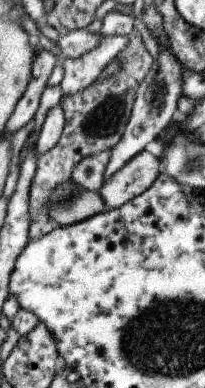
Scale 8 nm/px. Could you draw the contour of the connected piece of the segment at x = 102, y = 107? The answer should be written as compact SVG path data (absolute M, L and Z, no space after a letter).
M133 33L130 37L131 42L125 46L123 52L117 55L117 60L121 62L121 70L117 74L113 74L113 78L97 79L83 92L65 96L63 102L60 102L64 110L65 126L57 144L49 152L39 156L37 170L31 180L31 186L29 186L30 240L41 238L60 226L53 218L49 218L49 212L51 212L49 204L51 204L51 197L57 190L57 186L71 180L77 163L91 154L111 151L121 140L135 102L137 89L149 74L154 61L145 47L143 39L133 36Z

